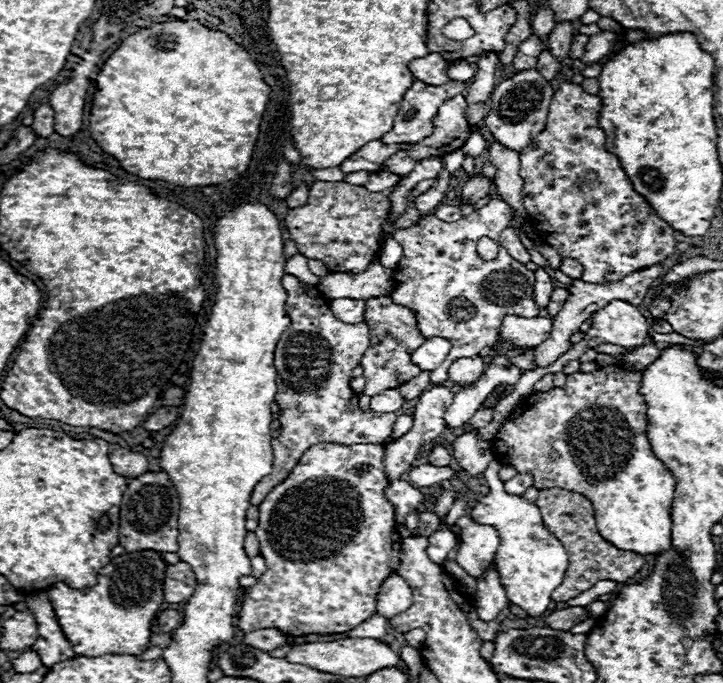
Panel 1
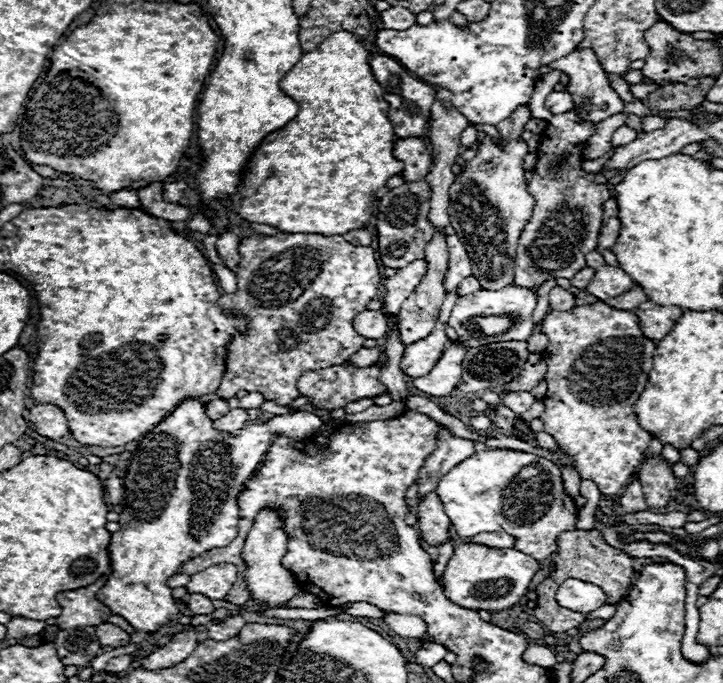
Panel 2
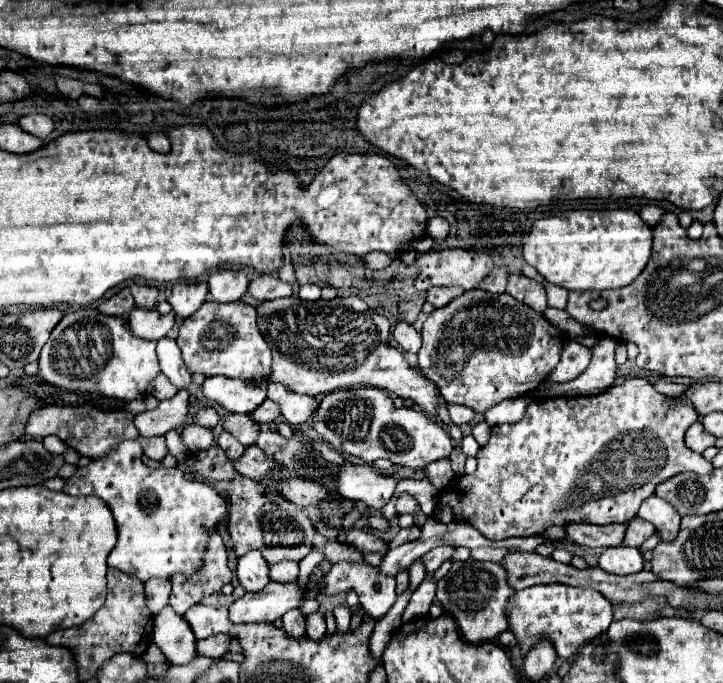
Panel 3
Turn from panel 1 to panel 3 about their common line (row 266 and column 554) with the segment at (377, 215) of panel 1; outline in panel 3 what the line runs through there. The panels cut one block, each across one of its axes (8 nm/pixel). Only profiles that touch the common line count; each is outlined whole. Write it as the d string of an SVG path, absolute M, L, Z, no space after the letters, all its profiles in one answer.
M468 290L448 306L434 310L422 326L422 348L418 350L418 366L426 372L428 380L442 390L444 400L468 406L478 414L484 414L490 406L502 400L528 396L536 386L540 386L552 368L556 368L566 338L524 302L518 302L508 294L496 294L492 298L486 296L488 292Z

